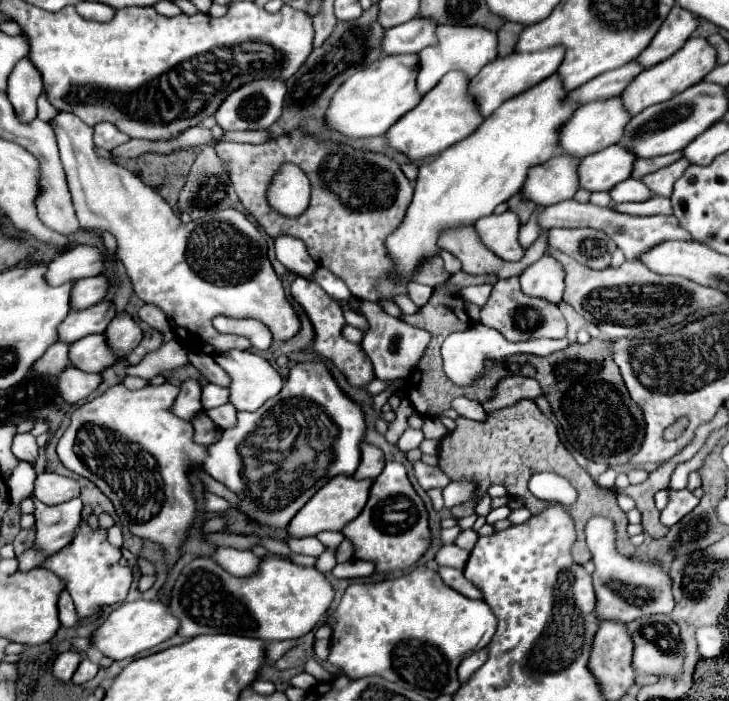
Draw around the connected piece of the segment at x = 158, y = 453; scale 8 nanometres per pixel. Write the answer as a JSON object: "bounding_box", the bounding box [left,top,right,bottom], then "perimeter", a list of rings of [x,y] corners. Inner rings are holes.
{"bounding_box":[56,382,206,568],"perimeter":[[[168,382],[162,386],[144,386],[140,390],[128,390],[124,384],[112,386],[102,396],[74,410],[72,422],[56,446],[58,458],[68,470],[92,480],[112,500],[118,520],[126,530],[162,548],[168,568],[182,556],[182,546],[196,518],[196,500],[192,496],[188,472],[192,466],[200,466],[206,460],[206,446],[194,442],[192,424],[172,412],[176,396],[178,388]]]}

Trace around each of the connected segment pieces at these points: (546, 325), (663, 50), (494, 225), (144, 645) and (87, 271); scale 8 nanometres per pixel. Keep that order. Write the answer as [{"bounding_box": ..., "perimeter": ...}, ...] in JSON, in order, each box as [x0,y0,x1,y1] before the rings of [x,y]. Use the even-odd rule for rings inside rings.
[{"bounding_box":[480,278,566,342],"perimeter":[[[518,278],[498,280],[492,288],[488,302],[480,308],[480,324],[498,330],[508,342],[522,342],[530,338],[564,338],[566,336],[566,320],[558,306],[530,298],[520,290]]]},{"bounding_box":[636,6,698,68],"perimeter":[[[674,6],[668,14],[668,18],[664,20],[664,24],[660,26],[658,34],[652,38],[652,42],[648,44],[648,48],[636,58],[642,66],[650,68],[666,58],[670,58],[674,52],[678,52],[684,42],[692,36],[692,32],[698,28],[698,16],[694,16],[692,12]]]},{"bounding_box":[474,210,524,262],"perimeter":[[[508,210],[504,214],[490,214],[474,222],[474,228],[480,236],[480,242],[502,260],[516,262],[524,256],[524,250],[518,244],[520,222],[514,212]],[[490,242],[496,242],[496,244],[490,244]]]},{"bounding_box":[92,600,178,660],"perimeter":[[[136,600],[118,606],[106,618],[106,622],[98,630],[94,630],[92,646],[112,660],[124,660],[166,642],[176,632],[178,632],[178,618],[170,612],[168,604],[162,604],[158,600]]]},{"bounding_box":[46,246,106,286],"perimeter":[[[76,246],[72,250],[56,256],[50,266],[46,280],[52,286],[60,286],[70,280],[80,280],[88,276],[98,276],[106,268],[106,256],[96,246]]]}]

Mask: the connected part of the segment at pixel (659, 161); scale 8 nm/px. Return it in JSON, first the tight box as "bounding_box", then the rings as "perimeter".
{"bounding_box":[632,150,682,178],"perimeter":[[[682,150],[674,152],[674,154],[666,154],[666,156],[654,156],[654,158],[638,158],[638,164],[634,164],[634,172],[632,178],[642,178],[654,170],[660,170],[668,164],[672,164],[674,160],[682,158]]]}

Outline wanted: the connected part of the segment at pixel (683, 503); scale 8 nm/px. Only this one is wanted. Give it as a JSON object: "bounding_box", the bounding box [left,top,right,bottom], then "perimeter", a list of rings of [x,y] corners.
{"bounding_box":[662,490,698,526],"perimeter":[[[678,490],[678,492],[670,492],[670,502],[662,512],[662,524],[666,526],[674,526],[678,520],[682,520],[690,510],[694,510],[698,506],[698,498],[694,494],[690,494],[690,490]]]}

